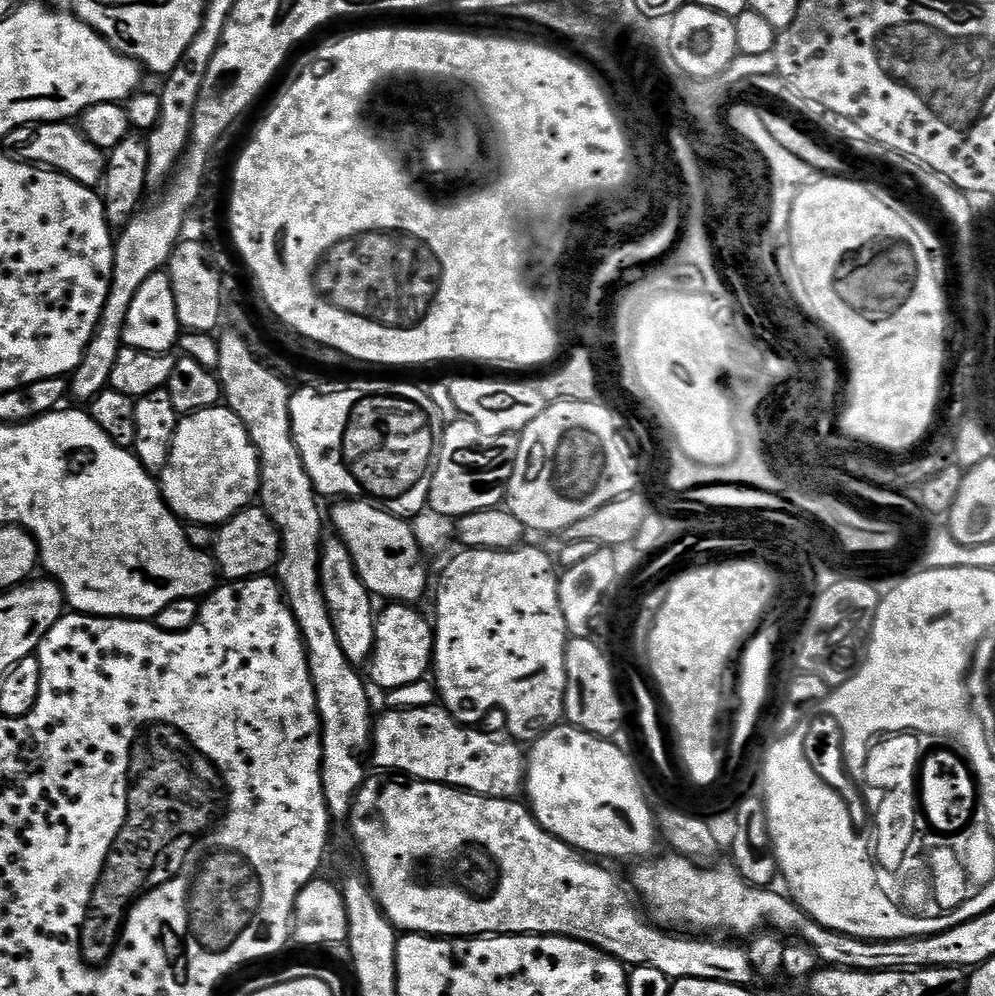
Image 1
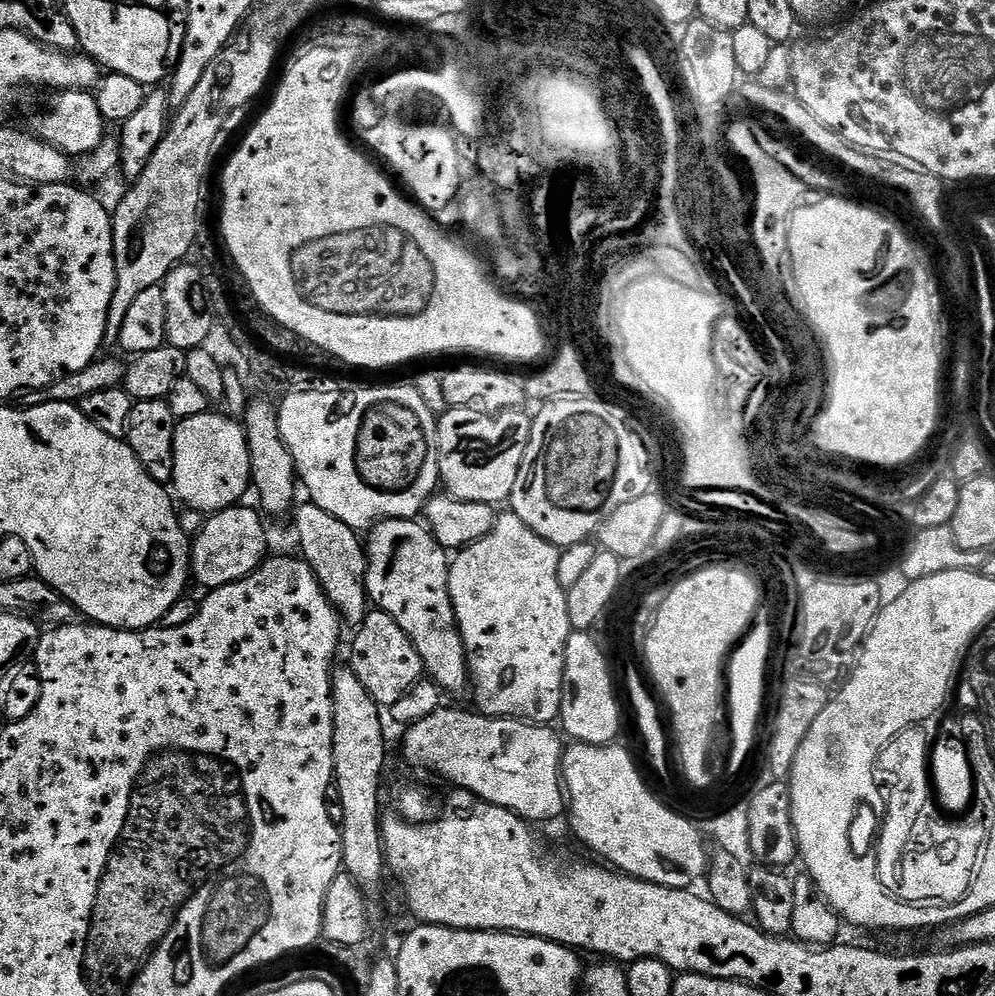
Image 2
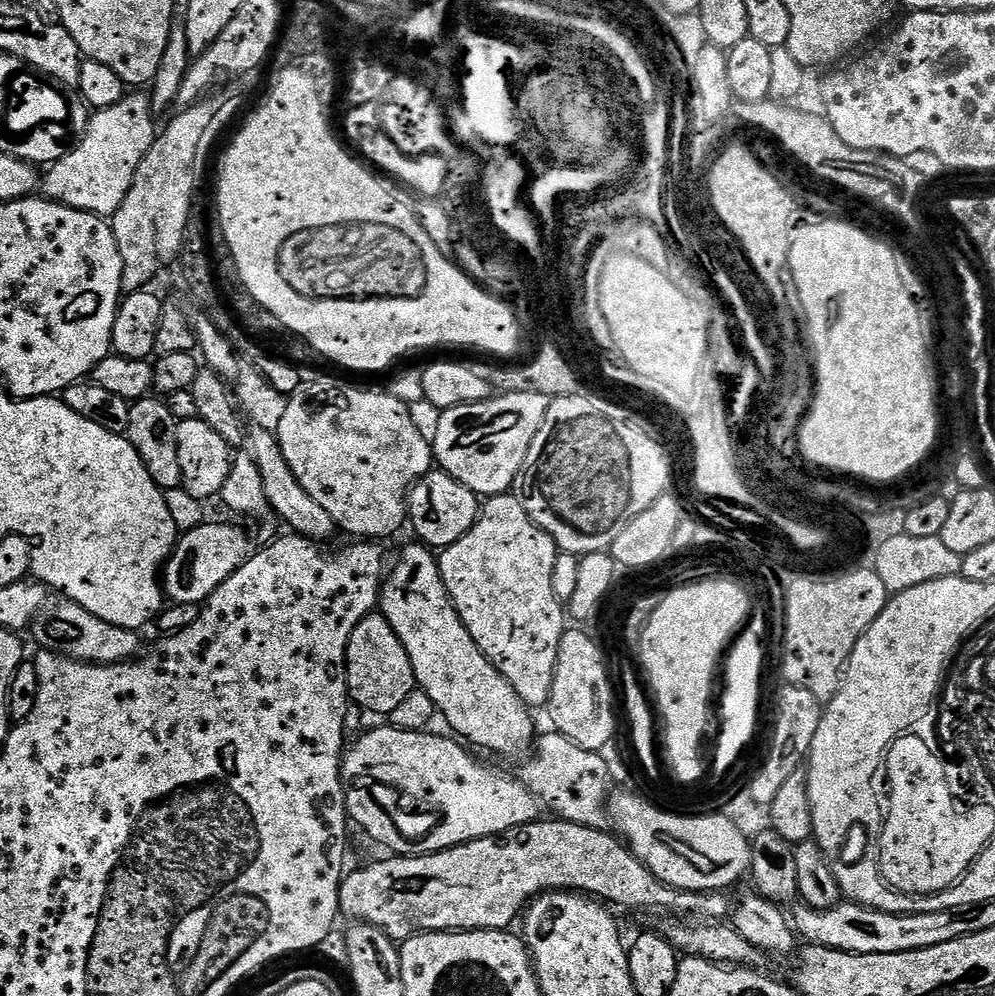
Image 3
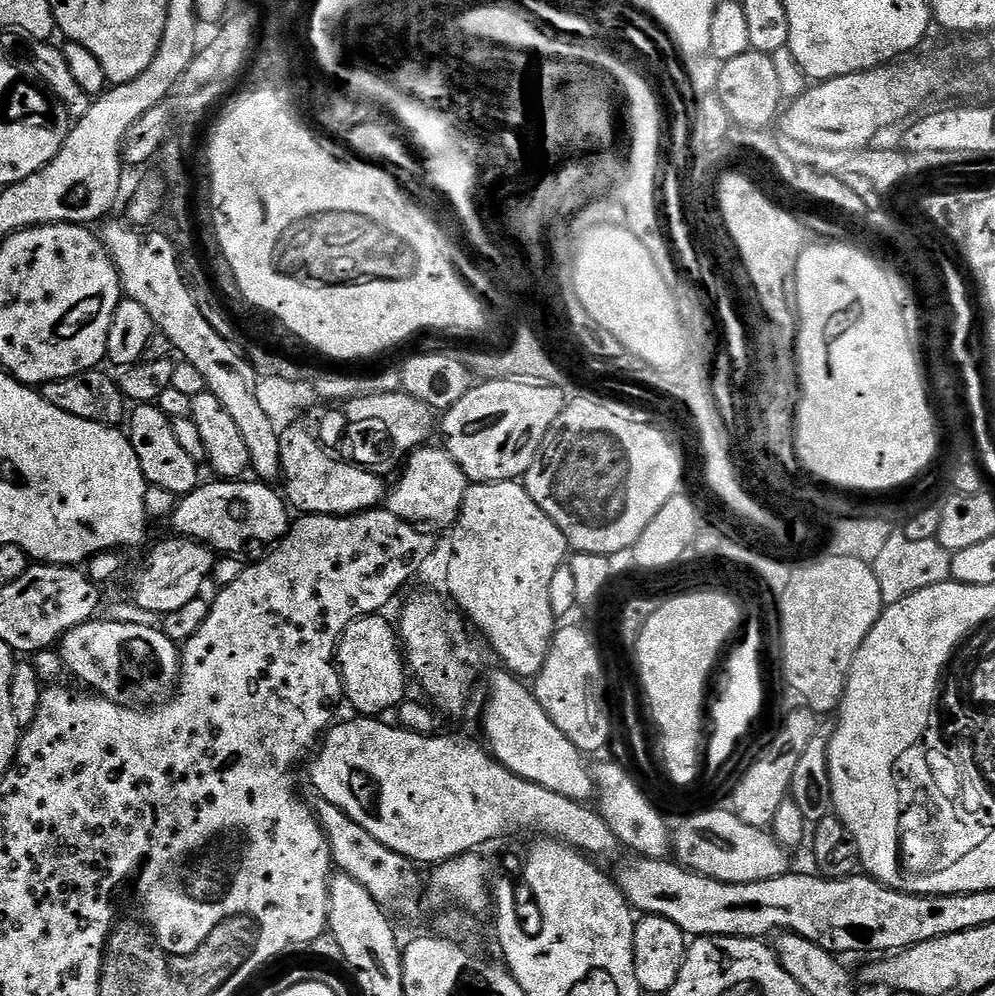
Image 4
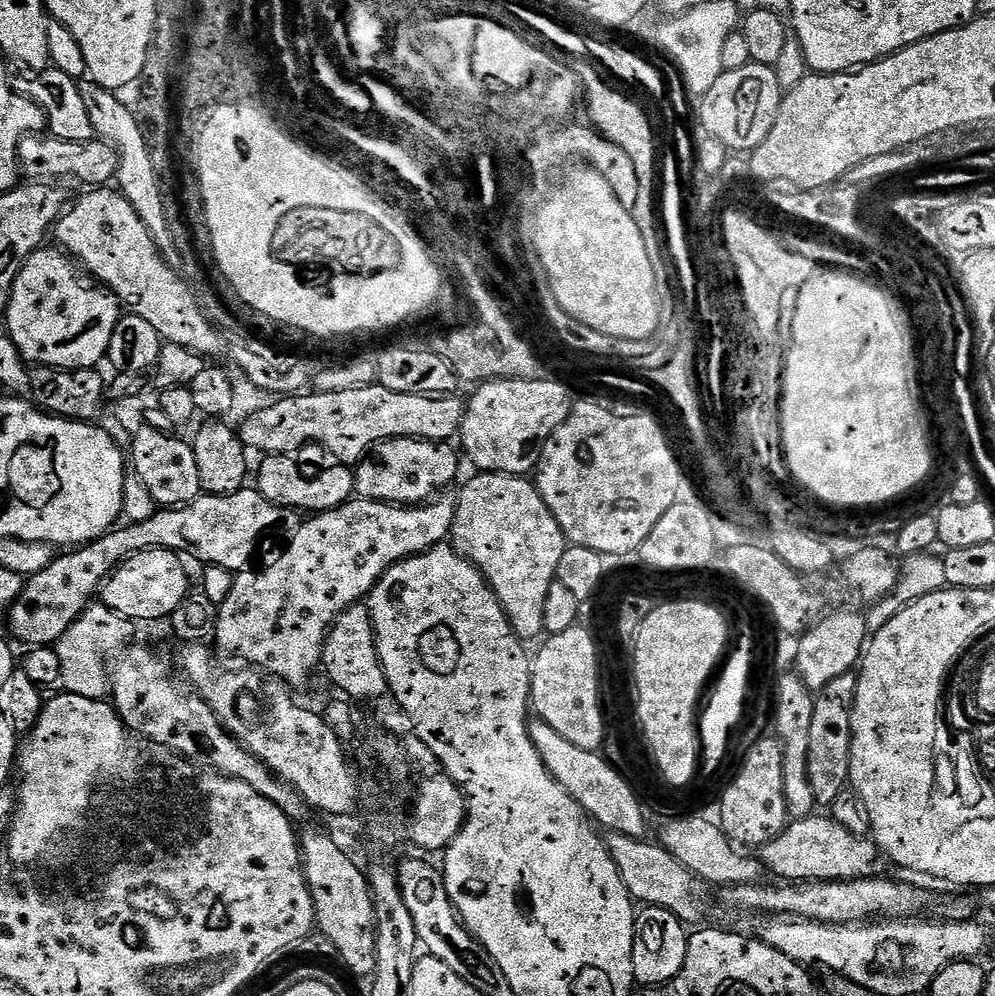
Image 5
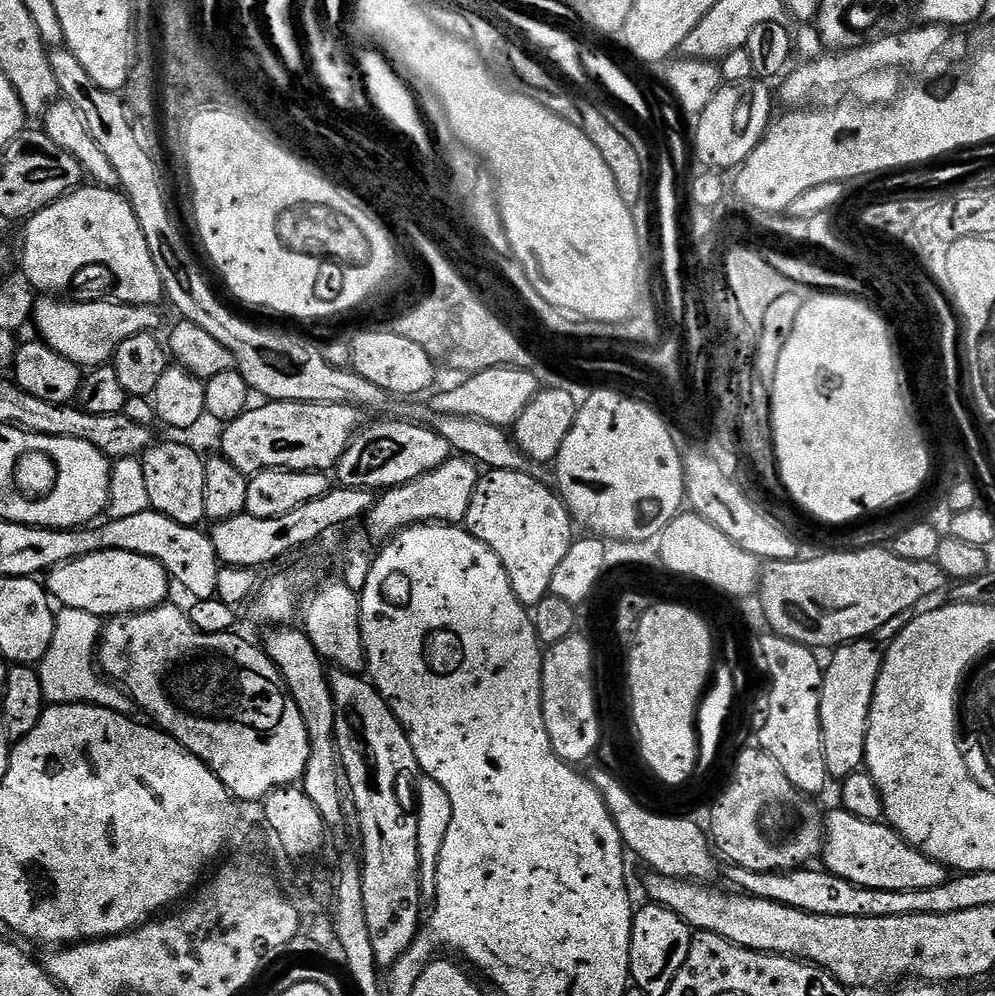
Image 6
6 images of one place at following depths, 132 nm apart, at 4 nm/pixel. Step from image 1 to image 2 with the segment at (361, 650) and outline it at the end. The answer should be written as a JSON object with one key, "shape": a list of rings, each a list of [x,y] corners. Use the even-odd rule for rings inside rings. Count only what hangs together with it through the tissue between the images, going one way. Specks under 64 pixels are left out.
{"shape":[[[311,502],[302,504],[294,512],[299,555],[311,566],[316,581],[339,612],[341,621],[345,625],[358,626],[370,611],[368,589],[364,587],[364,573],[368,570],[365,541],[356,537],[359,536],[357,529],[346,526],[346,522],[338,522],[338,518],[326,514],[322,506]]]}

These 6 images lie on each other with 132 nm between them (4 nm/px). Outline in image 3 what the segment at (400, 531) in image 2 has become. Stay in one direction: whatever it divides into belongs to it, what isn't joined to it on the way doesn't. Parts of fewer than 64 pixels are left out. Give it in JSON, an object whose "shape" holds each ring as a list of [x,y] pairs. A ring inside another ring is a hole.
{"shape":[[[419,542],[411,543],[401,550],[396,565],[393,568],[391,565],[390,571],[385,575],[378,608],[390,622],[394,634],[398,634],[402,646],[406,646],[406,654],[410,654],[410,666],[414,666],[417,689],[430,696],[435,711],[440,716],[444,715],[445,722],[453,728],[451,731],[461,741],[469,745],[477,744],[478,747],[485,748],[488,752],[497,752],[500,756],[523,757],[533,747],[534,737],[537,735],[536,728],[532,725],[533,713],[522,702],[522,698],[518,698],[514,686],[510,686],[503,674],[488,661],[486,654],[482,654],[474,638],[470,638],[470,630],[466,630],[442,582],[437,553]]]}

